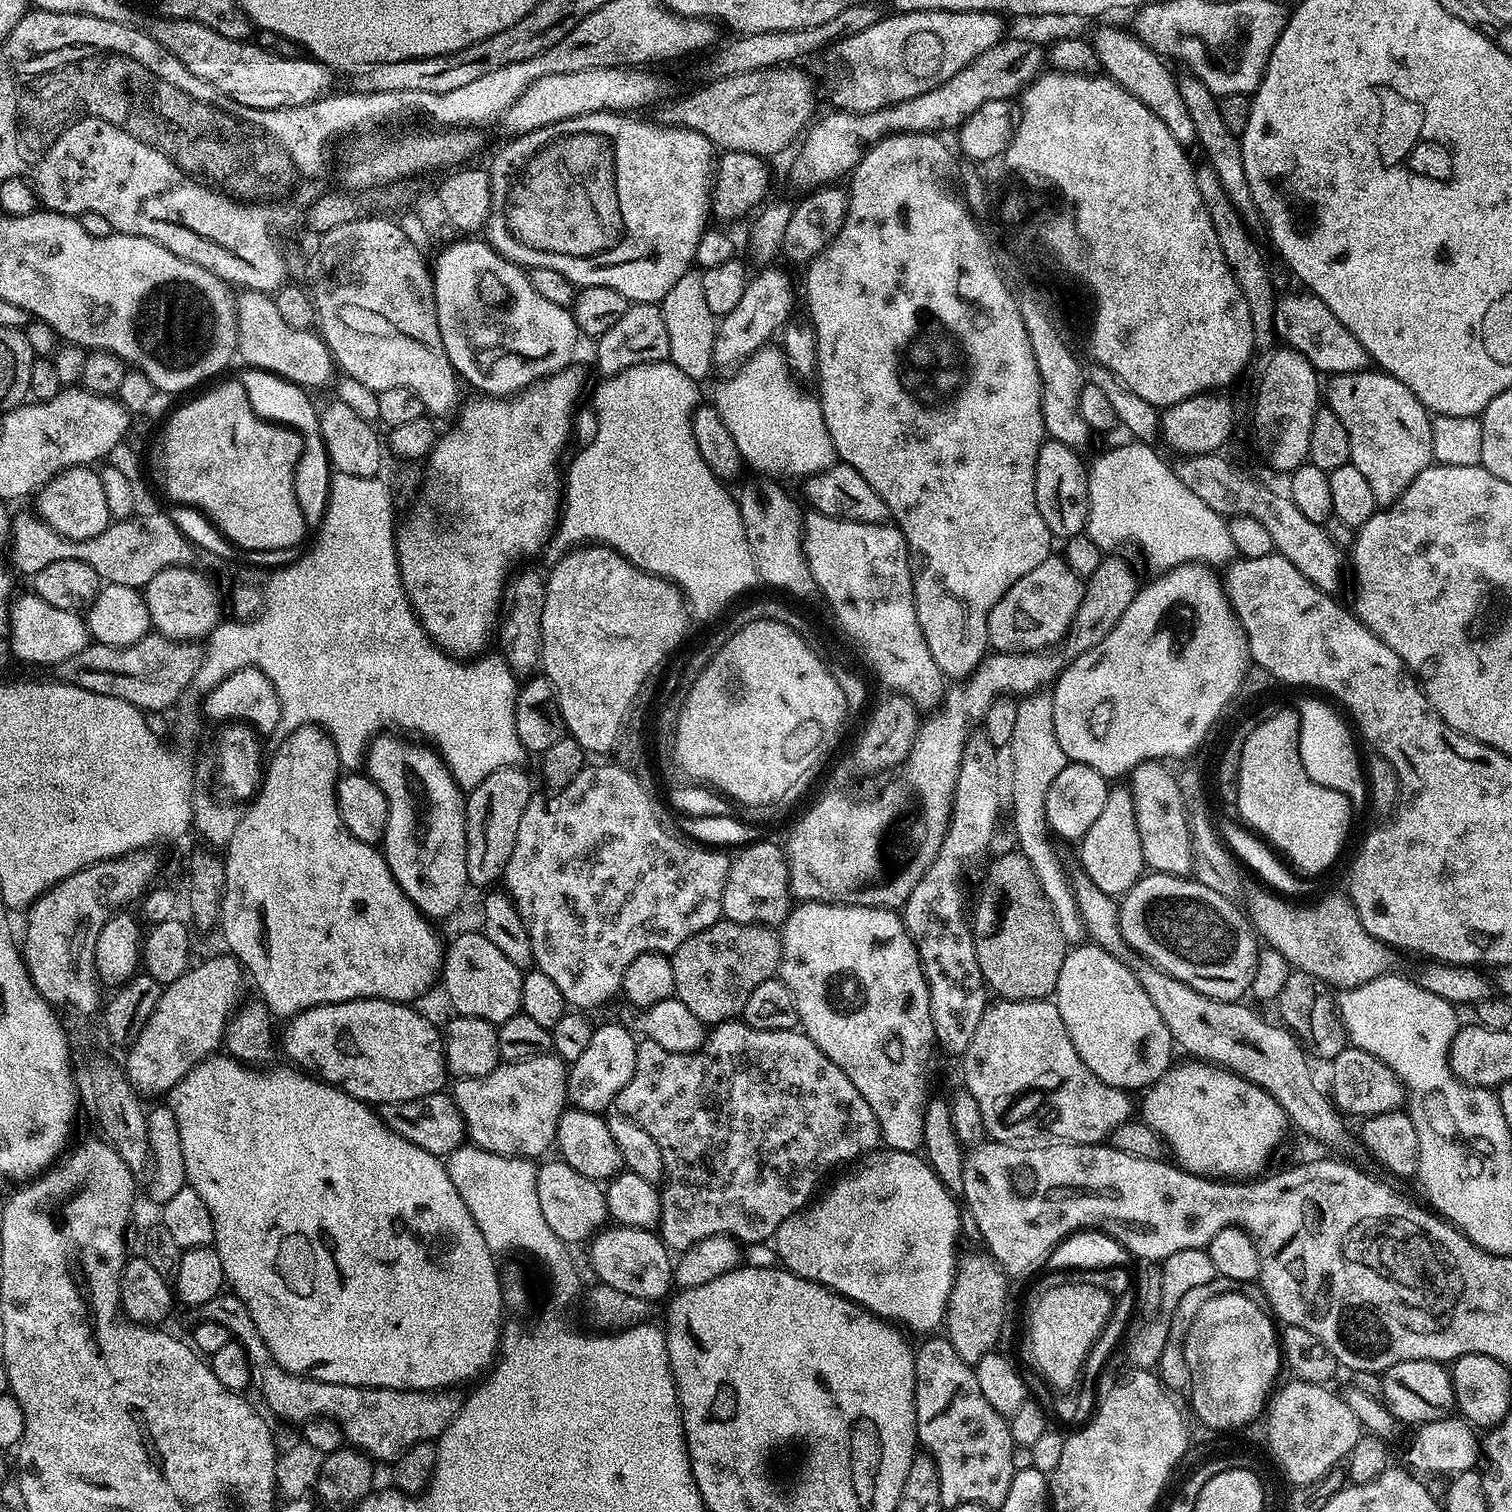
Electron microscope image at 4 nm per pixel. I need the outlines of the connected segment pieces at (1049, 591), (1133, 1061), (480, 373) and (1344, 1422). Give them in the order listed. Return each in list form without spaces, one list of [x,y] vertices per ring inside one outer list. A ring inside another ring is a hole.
[[[1053,554],[1046,558],[1046,562],[1042,562],[1042,566],[1034,566],[1034,570],[1030,570],[1030,574],[1022,574],[1022,578],[1018,578],[1018,582],[1014,582],[1014,586],[1010,586],[1010,590],[1006,590],[1006,594],[1002,594],[1002,598],[994,606],[994,610],[990,610],[990,618],[988,619],[988,643],[996,652],[1022,652],[1025,654],[1040,654],[1045,650],[1052,648],[1061,643],[1067,637],[1074,616],[1078,614],[1078,606],[1082,606],[1082,594],[1084,593],[1085,581],[1078,574],[1074,574],[1074,570],[1070,570],[1070,566],[1059,555]]]
[[[1080,942],[1065,951],[1062,970],[1058,970],[1054,1003],[1058,1006],[1058,1014],[1062,1014],[1062,1022],[1066,1022],[1066,1034],[1070,1038],[1070,1042],[1074,1042],[1074,1050],[1078,1050],[1078,1058],[1082,1058],[1082,1062],[1086,1062],[1086,1066],[1090,1066],[1090,1070],[1094,1070],[1094,1074],[1098,1074],[1098,1078],[1102,1078],[1102,1082],[1125,1090],[1133,1090],[1132,1088],[1147,1090],[1157,1080],[1163,1078],[1168,1073],[1168,1069],[1172,1067],[1174,1063],[1174,1057],[1172,1057],[1174,1041],[1170,1030],[1166,1030],[1166,1022],[1162,1022],[1162,1014],[1158,1014],[1154,1002],[1150,1002],[1146,990],[1142,990],[1142,986],[1138,986],[1138,978],[1134,978],[1132,971],[1126,966],[1122,966],[1122,962],[1118,962],[1118,958],[1114,958],[1109,952],[1102,950],[1097,944]]]
[[[460,238],[457,244],[452,244],[440,257],[437,258],[436,264],[434,260],[434,271],[432,272],[432,285],[434,286],[434,294],[436,295],[436,313],[438,314],[438,330],[442,334],[442,346],[446,350],[446,354],[450,358],[452,368],[456,371],[457,377],[461,381],[473,384],[477,389],[475,390],[480,394],[487,394],[489,396],[511,396],[512,393],[520,391],[521,388],[528,387],[529,384],[535,384],[538,380],[543,380],[546,376],[552,376],[555,372],[560,372],[561,369],[573,363],[572,355],[576,352],[576,343],[582,340],[582,333],[576,326],[576,320],[572,316],[569,309],[562,306],[554,306],[554,302],[542,298],[542,294],[534,291],[534,286],[530,286],[530,278],[527,271],[521,265],[515,264],[512,260],[507,260],[501,256],[491,243],[485,242],[480,238]],[[476,352],[509,352],[512,356],[521,356],[524,361],[521,364],[492,364],[485,370],[480,365],[480,360],[476,357]]]
[[[1295,1378],[1289,1381],[1289,1384],[1281,1383],[1267,1402],[1266,1448],[1280,1463],[1289,1485],[1299,1486],[1314,1482],[1337,1467],[1354,1450],[1354,1442],[1361,1440],[1362,1429],[1347,1399],[1343,1395],[1335,1396],[1331,1387]]]

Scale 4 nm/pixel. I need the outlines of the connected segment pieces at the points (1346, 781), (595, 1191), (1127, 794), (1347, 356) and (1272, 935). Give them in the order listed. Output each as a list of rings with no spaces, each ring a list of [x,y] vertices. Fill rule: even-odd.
[[[1313,697],[1304,698],[1296,704],[1300,715],[1299,754],[1303,768],[1312,781],[1327,789],[1338,790],[1351,801],[1353,807],[1360,808],[1368,798],[1366,774],[1352,734],[1344,722],[1345,717],[1342,714],[1341,717],[1329,701],[1326,703],[1321,697]]]
[[[547,1160],[536,1169],[538,1206],[542,1206],[542,1218],[546,1218],[546,1226],[550,1226],[550,1230],[554,1230],[554,1234],[558,1234],[565,1245],[591,1241],[610,1220],[604,1188],[597,1181],[578,1174],[578,1170],[571,1168],[565,1160]]]
[[[1109,787],[1106,803],[1102,805],[1098,819],[1090,825],[1090,830],[1078,841],[1080,848],[1079,867],[1107,896],[1123,897],[1145,875],[1146,865],[1142,854],[1142,840],[1138,838],[1138,826],[1134,818],[1132,793],[1127,787]]]
[[[1311,294],[1304,296],[1281,295],[1276,301],[1276,330],[1279,339],[1287,347],[1295,348],[1311,362],[1317,373],[1339,374],[1341,372],[1362,372],[1369,367],[1370,357],[1366,346],[1334,318],[1334,310],[1322,302],[1322,298]]]
[[[1258,887],[1248,896],[1248,922],[1255,935],[1267,947],[1278,950],[1295,971],[1310,974],[1333,989],[1347,990],[1399,969],[1396,967],[1401,953],[1374,938],[1374,934],[1362,926],[1356,907],[1347,895],[1324,896],[1317,904],[1295,904],[1295,899]]]

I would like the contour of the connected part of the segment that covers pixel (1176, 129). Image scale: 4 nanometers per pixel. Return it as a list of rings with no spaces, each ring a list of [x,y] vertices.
[[[1104,28],[1097,36],[1091,37],[1094,50],[1100,59],[1103,75],[1115,84],[1121,84],[1146,110],[1158,114],[1162,122],[1166,122],[1166,130],[1174,134],[1179,144],[1192,146],[1196,144],[1196,127],[1190,119],[1190,110],[1186,102],[1182,102],[1182,94],[1178,94],[1178,76],[1167,68],[1165,57],[1158,55],[1141,43],[1134,34],[1123,32],[1120,28]]]

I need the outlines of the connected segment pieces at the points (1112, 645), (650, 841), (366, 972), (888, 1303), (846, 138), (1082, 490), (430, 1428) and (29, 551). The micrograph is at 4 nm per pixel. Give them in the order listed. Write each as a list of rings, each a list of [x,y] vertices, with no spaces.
[[[1191,562],[1189,564],[1179,564],[1177,568],[1170,568],[1159,573],[1157,580],[1146,583],[1139,589],[1133,602],[1126,608],[1126,612],[1118,619],[1117,624],[1102,642],[1098,642],[1093,649],[1086,650],[1086,654],[1075,657],[1072,664],[1063,669],[1054,681],[1051,689],[1052,705],[1054,706],[1054,734],[1058,734],[1058,746],[1068,756],[1073,764],[1085,764],[1105,778],[1112,776],[1127,777],[1136,765],[1143,760],[1158,760],[1161,762],[1173,762],[1179,756],[1191,757],[1202,744],[1209,739],[1208,731],[1212,728],[1212,723],[1220,716],[1220,711],[1231,702],[1237,699],[1240,684],[1250,665],[1248,655],[1248,639],[1244,633],[1244,628],[1240,624],[1240,619],[1236,617],[1235,610],[1232,609],[1232,601],[1228,599],[1225,585],[1219,575],[1215,576],[1213,569],[1207,564]]]
[[[614,762],[608,764],[589,763],[570,782],[570,786],[553,791],[548,796],[533,795],[529,800],[526,810],[522,810],[522,822],[518,822],[518,838],[514,838],[514,854],[510,854],[510,862],[506,862],[506,870],[502,877],[503,891],[518,914],[524,919],[526,934],[530,934],[530,946],[532,947],[532,959],[535,967],[546,978],[554,981],[554,986],[562,990],[562,998],[573,1009],[589,1010],[604,1004],[612,995],[620,992],[620,983],[626,974],[626,966],[638,958],[638,954],[647,952],[663,952],[671,954],[686,942],[694,934],[714,926],[722,919],[724,911],[724,887],[728,877],[730,856],[727,851],[713,850],[711,847],[701,846],[698,843],[685,842],[683,839],[671,836],[660,825],[656,812],[652,809],[652,800],[648,792],[643,788],[641,777],[619,768]]]
[[[303,724],[298,730],[294,730],[290,735],[275,745],[276,753],[267,761],[266,767],[263,769],[263,779],[260,781],[258,791],[255,793],[254,799],[243,809],[238,827],[235,828],[234,834],[230,838],[230,842],[226,846],[226,851],[223,853],[224,869],[226,870],[226,886],[224,887],[224,897],[222,898],[222,906],[220,907],[220,922],[218,925],[219,931],[224,931],[224,940],[228,943],[227,951],[235,956],[240,961],[241,969],[245,973],[252,975],[252,980],[256,983],[259,999],[264,1001],[264,1004],[272,1011],[273,1017],[291,1018],[297,1016],[299,1012],[304,1012],[308,1008],[314,1006],[322,1006],[323,1004],[337,1004],[338,1002],[350,1002],[351,1000],[394,1000],[397,1002],[416,1002],[420,995],[431,986],[432,983],[437,983],[438,977],[442,972],[442,944],[440,948],[440,940],[436,937],[436,932],[432,929],[433,921],[424,913],[419,912],[414,906],[414,902],[410,902],[410,898],[406,898],[406,894],[398,886],[398,882],[394,878],[394,874],[390,870],[388,863],[384,861],[383,851],[377,845],[367,844],[366,842],[358,842],[358,838],[354,838],[354,834],[350,834],[350,830],[346,830],[346,826],[340,817],[338,810],[338,802],[336,801],[336,782],[342,775],[340,767],[340,759],[336,753],[336,747],[332,739],[328,737],[325,729],[315,724]]]
[[[884,1146],[879,1150],[865,1152],[849,1168],[852,1169],[821,1200],[819,1198],[813,1199],[811,1203],[795,1212],[793,1216],[786,1218],[782,1222],[782,1226],[778,1226],[774,1237],[774,1247],[779,1263],[794,1275],[818,1282],[840,1296],[845,1296],[856,1304],[861,1304],[863,1308],[869,1308],[875,1316],[893,1321],[905,1329],[913,1328],[916,1332],[924,1332],[923,1334],[939,1329],[944,1313],[948,1310],[948,1294],[949,1290],[952,1289],[952,1281],[958,1263],[957,1252],[955,1254],[954,1252],[956,1250],[956,1238],[960,1234],[961,1205],[958,1203],[957,1197],[948,1192],[947,1186],[939,1180],[925,1157],[916,1152],[899,1152]]]
[[[1005,38],[990,46],[990,50],[978,54],[978,58],[974,58],[970,66],[958,70],[954,78],[942,82],[926,94],[918,94],[918,98],[906,98],[906,102],[891,104],[873,112],[835,110],[836,112],[822,117],[820,121],[817,119],[803,133],[798,144],[800,153],[792,164],[792,184],[796,188],[804,188],[803,190],[831,185],[839,181],[836,180],[839,176],[847,177],[869,148],[887,136],[898,135],[899,132],[936,134],[941,131],[939,128],[959,129],[964,120],[970,118],[974,110],[978,110],[978,106],[991,100],[1011,101],[1019,97],[1041,75],[1045,64],[1045,49],[1040,49],[1034,41]]]
[[[1051,438],[1045,439],[1038,450],[1034,478],[1038,514],[1056,538],[1079,536],[1088,527],[1088,468],[1080,456],[1077,449]]]
[[[221,1294],[210,1298],[198,1309],[200,1320],[218,1322],[226,1326],[229,1337],[239,1340],[250,1358],[251,1387],[260,1391],[264,1404],[276,1416],[293,1420],[296,1426],[313,1416],[329,1416],[344,1431],[344,1439],[373,1461],[395,1461],[410,1446],[423,1440],[435,1441],[454,1422],[465,1397],[456,1390],[394,1390],[393,1388],[359,1388],[345,1384],[331,1384],[310,1380],[285,1371],[274,1362],[268,1347],[258,1334],[258,1326],[250,1318],[250,1312],[237,1296]]]
[[[163,511],[152,512],[149,516],[117,519],[109,523],[102,534],[89,540],[66,538],[54,531],[49,524],[45,524],[39,515],[29,512],[15,513],[10,533],[11,559],[15,567],[20,567],[28,578],[36,576],[38,570],[50,566],[50,562],[77,560],[86,562],[86,566],[90,566],[90,570],[94,570],[94,574],[98,574],[104,584],[143,589],[150,578],[154,578],[154,574],[191,561],[188,559],[194,551],[193,545]]]

